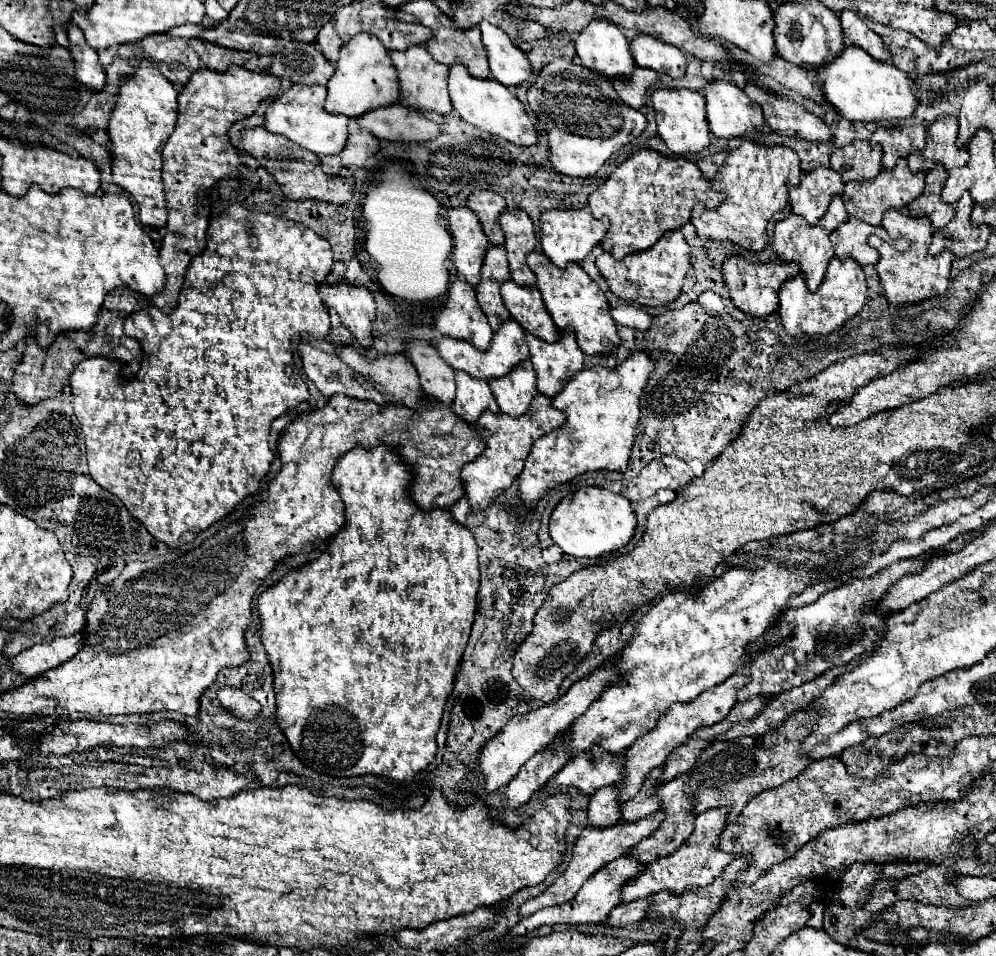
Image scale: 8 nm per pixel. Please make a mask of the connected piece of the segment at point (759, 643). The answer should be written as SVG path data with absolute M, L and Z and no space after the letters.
M922 556L896 562L886 570L880 570L880 574L856 578L844 586L834 588L832 592L822 594L810 606L786 610L782 620L792 626L792 634L788 638L780 640L778 644L770 644L766 638L758 638L746 646L748 662L742 672L750 674L750 682L740 688L738 702L746 702L758 696L772 696L780 690L788 690L790 686L800 686L802 682L824 674L824 670L846 666L850 660L872 650L874 642L878 642L876 638L880 638L880 630L884 630L884 616L862 610L884 596L886 590L904 574L920 570L922 562Z

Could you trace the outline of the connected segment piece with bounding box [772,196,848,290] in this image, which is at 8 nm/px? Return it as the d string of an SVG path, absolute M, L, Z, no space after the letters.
M842 196L832 198L826 214L820 218L820 222L816 226L808 226L808 222L804 222L804 218L800 218L798 214L790 214L788 218L776 222L774 228L774 254L786 262L798 262L802 268L802 274L806 276L806 284L810 290L816 290L826 274L826 268L830 264L830 260L834 258L834 246L830 242L830 232L840 226L844 220L848 218L848 212L844 210L844 202Z

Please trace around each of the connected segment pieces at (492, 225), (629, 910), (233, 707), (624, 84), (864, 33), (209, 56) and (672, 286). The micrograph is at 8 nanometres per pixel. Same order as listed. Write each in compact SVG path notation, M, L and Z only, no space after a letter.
M474 190L468 196L466 206L478 214L488 240L492 244L504 244L504 234L500 230L498 218L506 210L506 200L494 190Z
M648 900L620 904L610 912L610 916L606 918L606 924L608 926L630 926L630 924L636 924L636 922L640 922L644 918L644 914L648 910L646 906L648 906Z
M234 686L220 688L218 702L220 702L222 710L226 710L242 720L254 720L260 714L260 704L252 696L244 694L240 688L234 688Z
M636 66L634 74L630 74L628 78L614 78L612 84L618 92L618 96L628 104L628 106L634 106L636 110L644 106L644 96L646 96L646 90L658 82L658 74L648 70L648 68L640 68Z
M842 10L840 12L840 22L844 28L844 36L848 38L850 44L864 48L872 58L876 60L888 60L888 48L884 46L884 42L876 36L876 32L872 32L866 22L852 10Z
M190 38L190 46L198 52L206 68L212 68L218 72L224 72L230 64L244 66L252 58L252 52L224 50L224 46L212 46L212 42L200 42L200 38Z
M672 230L664 234L652 248L628 254L622 260L616 260L612 254L602 252L596 258L596 266L600 274L606 278L610 290L618 298L628 302L638 302L642 306L664 306L680 296L682 280L690 266L690 246L686 244L680 230Z

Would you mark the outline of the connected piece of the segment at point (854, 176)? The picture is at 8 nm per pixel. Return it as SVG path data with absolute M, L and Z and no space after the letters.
M854 140L830 154L830 166L842 174L844 182L870 180L882 170L882 146Z

